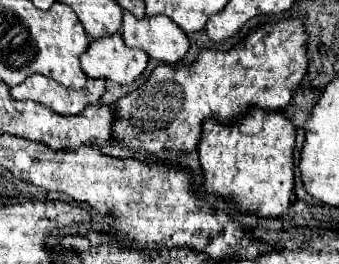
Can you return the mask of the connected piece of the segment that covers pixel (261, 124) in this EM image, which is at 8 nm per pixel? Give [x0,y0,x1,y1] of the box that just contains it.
[198,108,296,218]

